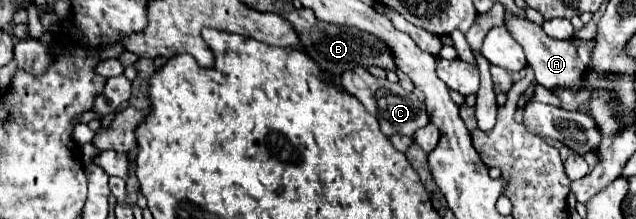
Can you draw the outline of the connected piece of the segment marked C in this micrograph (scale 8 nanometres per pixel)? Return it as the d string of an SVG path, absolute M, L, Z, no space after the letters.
M356 66L356 68L348 70L348 72L344 72L340 76L340 82L380 122L380 128L382 128L382 132L386 136L392 136L392 134L414 136L414 132L418 128L424 128L428 124L428 114L426 114L424 102L420 102L412 92L406 92L400 84L392 84L386 78L382 80L382 78L372 76L364 66Z

